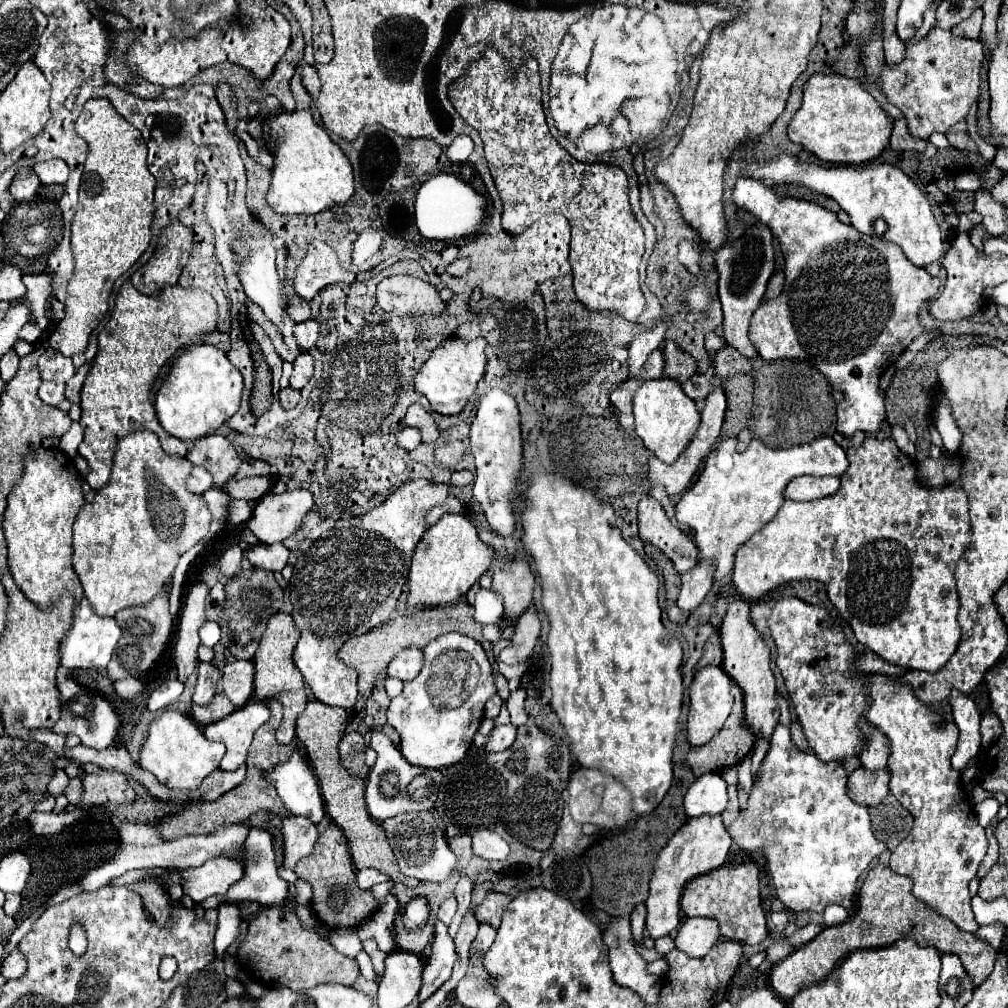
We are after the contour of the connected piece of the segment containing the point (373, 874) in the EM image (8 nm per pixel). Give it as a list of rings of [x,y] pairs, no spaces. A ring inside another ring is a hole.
[[[360,869],[356,873],[356,881],[358,881],[358,887],[360,889],[370,889],[374,887],[376,883],[382,883],[382,881],[388,881],[388,877],[376,869]]]

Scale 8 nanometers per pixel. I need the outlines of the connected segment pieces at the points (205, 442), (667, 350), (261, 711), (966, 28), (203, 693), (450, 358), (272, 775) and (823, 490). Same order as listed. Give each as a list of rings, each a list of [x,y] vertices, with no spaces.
[[[206,435],[198,439],[186,459],[192,465],[202,465],[214,477],[214,485],[220,489],[232,475],[236,475],[240,467],[240,457],[236,449],[226,437],[220,435]]]
[[[664,341],[662,351],[666,355],[664,377],[670,377],[670,379],[676,379],[676,381],[684,383],[698,371],[698,365],[696,365],[694,357],[686,355],[682,349],[678,349],[676,341]]]
[[[248,701],[244,707],[236,709],[228,717],[210,723],[204,735],[226,745],[226,755],[220,761],[222,771],[234,771],[246,761],[248,747],[252,743],[254,731],[262,727],[270,718],[269,708],[259,701]]]
[[[976,9],[968,19],[964,19],[962,23],[958,23],[952,33],[958,37],[968,37],[968,39],[978,39],[980,37],[980,29],[982,29],[982,9]]]
[[[200,663],[198,665],[198,683],[194,691],[194,703],[208,705],[216,693],[218,683],[218,669],[212,663]]]
[[[448,337],[428,357],[422,371],[418,371],[418,375],[414,377],[414,387],[418,393],[428,397],[436,413],[458,415],[464,409],[466,401],[476,391],[476,385],[484,375],[484,367],[486,367],[484,347],[486,347],[486,341],[482,337],[476,337],[474,341],[464,341],[460,337]]]
[[[294,749],[286,761],[280,761],[280,765],[264,775],[268,783],[276,787],[278,797],[290,815],[308,817],[312,823],[322,821],[324,799],[320,795],[318,779],[298,749]]]
[[[802,475],[788,483],[784,497],[792,501],[812,501],[836,493],[840,487],[840,477],[812,477]]]

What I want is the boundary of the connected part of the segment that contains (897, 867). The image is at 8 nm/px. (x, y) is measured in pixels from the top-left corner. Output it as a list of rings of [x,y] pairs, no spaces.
[[[872,673],[868,675],[868,685],[864,687],[864,693],[870,695],[870,705],[864,711],[864,717],[868,723],[872,723],[878,731],[882,731],[890,741],[890,757],[888,757],[888,769],[892,771],[890,779],[890,793],[898,797],[898,801],[912,813],[914,827],[910,835],[900,841],[900,845],[892,851],[890,857],[890,869],[906,875],[912,879],[912,895],[926,905],[930,905],[940,915],[952,919],[960,929],[976,931],[980,925],[974,921],[972,909],[970,909],[970,893],[968,883],[976,877],[978,865],[982,863],[986,855],[986,835],[984,827],[978,825],[978,819],[974,817],[974,809],[966,799],[966,793],[960,785],[960,771],[956,771],[950,765],[950,757],[956,751],[958,743],[958,727],[954,723],[944,721],[936,711],[932,711],[928,705],[924,705],[910,685],[898,683],[888,675]]]

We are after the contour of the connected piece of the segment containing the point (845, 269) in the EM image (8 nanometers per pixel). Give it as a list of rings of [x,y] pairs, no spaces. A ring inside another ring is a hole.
[[[740,177],[734,185],[734,191],[732,191],[732,199],[736,203],[736,207],[740,209],[746,209],[750,211],[758,223],[764,223],[770,227],[772,235],[780,241],[781,249],[784,250],[785,257],[785,269],[784,275],[786,276],[786,285],[782,289],[782,293],[776,297],[776,299],[768,299],[768,301],[762,301],[762,305],[756,309],[752,321],[750,321],[750,339],[752,343],[756,345],[760,357],[764,361],[774,361],[774,359],[806,359],[806,361],[812,361],[826,377],[828,381],[832,383],[834,389],[840,389],[844,394],[844,401],[838,403],[838,423],[836,423],[836,429],[838,433],[846,433],[846,435],[854,435],[856,431],[864,431],[864,433],[874,433],[880,429],[880,425],[884,423],[886,419],[886,411],[884,411],[884,391],[880,391],[878,387],[878,381],[880,381],[880,375],[884,373],[886,367],[894,365],[896,359],[900,357],[900,353],[912,343],[914,337],[918,337],[920,333],[924,333],[924,329],[920,327],[918,323],[918,309],[930,301],[936,291],[940,289],[940,279],[938,277],[932,277],[928,275],[922,267],[916,267],[912,265],[906,255],[902,253],[902,249],[894,243],[888,243],[888,241],[882,241],[880,237],[872,237],[872,235],[862,235],[858,233],[852,225],[844,225],[838,221],[836,213],[820,207],[820,205],[814,205],[810,201],[802,201],[802,199],[792,199],[792,197],[780,197],[776,191],[772,191],[770,187],[766,187],[764,183],[760,181],[752,181],[752,179],[746,179],[746,177]],[[856,403],[874,403],[874,409],[860,409],[860,405]]]

